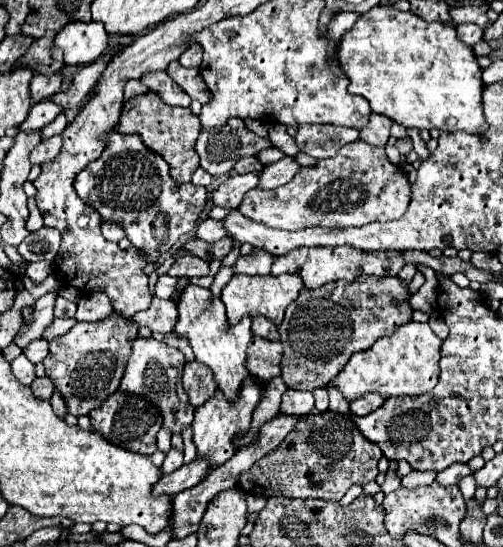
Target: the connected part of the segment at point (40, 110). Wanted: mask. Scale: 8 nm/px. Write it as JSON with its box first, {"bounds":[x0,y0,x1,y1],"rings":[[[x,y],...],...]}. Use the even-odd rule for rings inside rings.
{"bounds":[18,99,62,133],"rings":[[[50,99],[40,101],[40,103],[32,105],[32,109],[30,109],[30,113],[28,113],[28,119],[18,127],[18,131],[24,131],[24,133],[38,131],[38,129],[42,129],[44,125],[52,123],[60,113],[62,113],[62,109],[60,109],[56,103],[52,103]]]}

